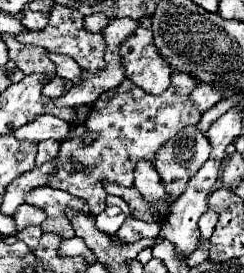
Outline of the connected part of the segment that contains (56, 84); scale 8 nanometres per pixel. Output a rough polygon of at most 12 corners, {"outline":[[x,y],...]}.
{"outline":[[54,77],[44,83],[46,97],[60,97],[72,89],[72,83]]}

